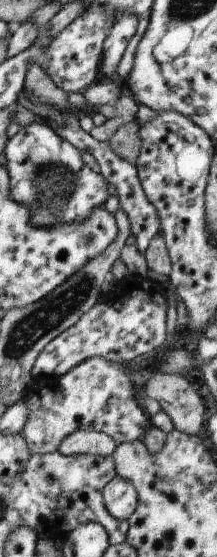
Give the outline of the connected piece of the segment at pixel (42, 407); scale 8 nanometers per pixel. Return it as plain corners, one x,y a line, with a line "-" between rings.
92,357
73,367
67,375
33,377
25,397
29,417
23,431
16,437
27,439
31,456
57,451
63,439
78,429
105,431
118,444
142,439
151,425
151,418
137,401
131,372
125,365
111,363
103,357

